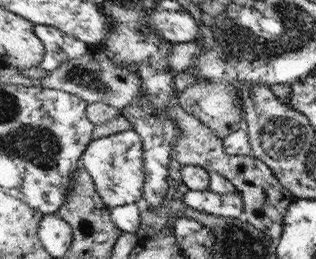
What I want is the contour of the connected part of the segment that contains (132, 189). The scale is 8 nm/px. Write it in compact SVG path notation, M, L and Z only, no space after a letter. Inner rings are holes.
M135 130L96 139L85 155L83 168L92 173L100 196L112 211L129 204L139 204L144 198L147 184L145 141Z

